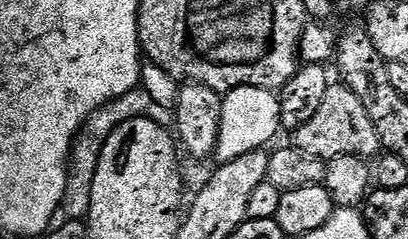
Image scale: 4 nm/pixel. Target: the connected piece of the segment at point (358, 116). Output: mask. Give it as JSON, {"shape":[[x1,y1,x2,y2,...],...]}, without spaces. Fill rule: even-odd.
{"shape":[[341,82,331,83,320,110,292,133,292,144,323,161,340,154,374,158,383,151,382,140,376,134,376,126,372,126,372,118,368,118,368,110,364,110,364,102,360,102,360,98,356,98,356,94]]}

